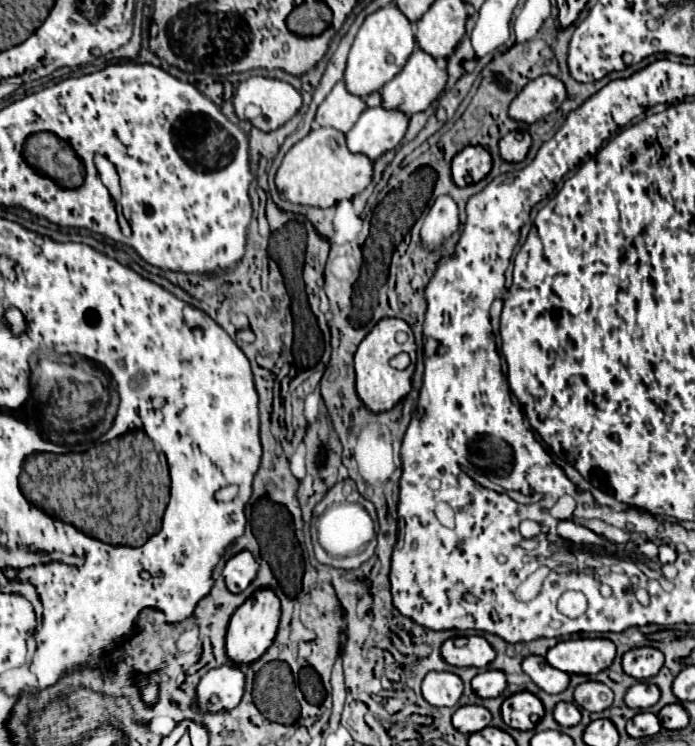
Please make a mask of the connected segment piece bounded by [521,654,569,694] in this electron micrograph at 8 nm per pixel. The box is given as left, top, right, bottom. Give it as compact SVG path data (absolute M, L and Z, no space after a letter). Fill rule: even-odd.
M527 656L523 660L523 672L545 692L549 694L559 694L567 688L569 684L569 674L563 674L561 670L555 670L553 666L547 664L545 656Z

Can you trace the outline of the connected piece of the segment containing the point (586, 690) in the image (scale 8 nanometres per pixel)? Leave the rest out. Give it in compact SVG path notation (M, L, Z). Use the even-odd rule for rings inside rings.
M587 680L575 688L575 704L589 712L601 712L613 704L613 692L603 682Z

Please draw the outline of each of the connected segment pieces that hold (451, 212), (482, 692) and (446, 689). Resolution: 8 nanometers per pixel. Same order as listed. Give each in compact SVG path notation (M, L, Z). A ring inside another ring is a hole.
M439 196L429 214L425 216L423 228L421 228L421 238L427 250L435 250L449 238L455 230L459 228L459 210L453 198L449 196Z
M485 670L471 680L471 686L481 698L495 698L505 690L507 676L501 670Z
M429 672L423 678L423 698L433 706L455 706L463 692L463 680L453 672Z

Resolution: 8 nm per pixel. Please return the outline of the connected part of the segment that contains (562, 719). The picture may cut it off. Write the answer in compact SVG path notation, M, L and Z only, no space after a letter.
M559 702L553 716L561 726L575 726L581 722L581 712L573 702Z

